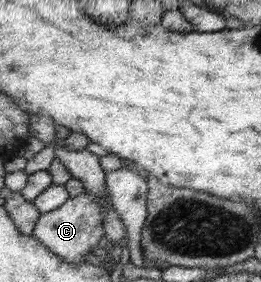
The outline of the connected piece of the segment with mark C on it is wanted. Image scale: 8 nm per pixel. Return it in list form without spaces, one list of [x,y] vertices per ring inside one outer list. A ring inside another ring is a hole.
[[[83,192],[73,198],[68,198],[59,208],[55,208],[51,212],[40,213],[31,237],[35,238],[37,242],[43,243],[53,254],[65,259],[65,262],[79,265],[83,261],[82,256],[85,253],[91,253],[91,248],[97,246],[104,235],[103,204],[108,201],[107,196],[107,192],[102,192],[102,194]]]

